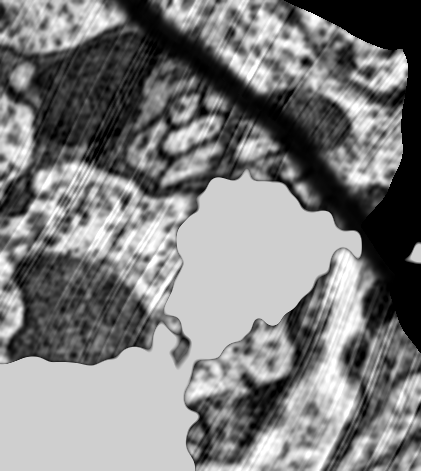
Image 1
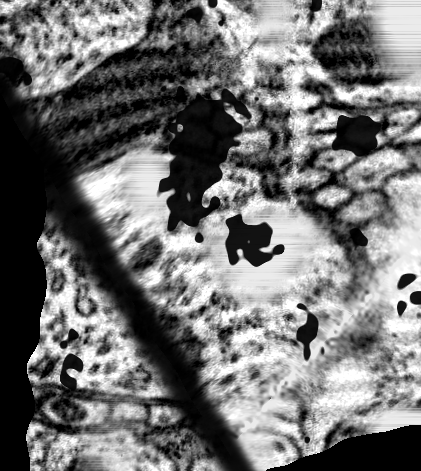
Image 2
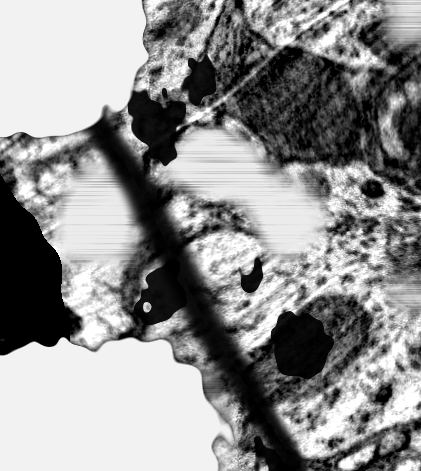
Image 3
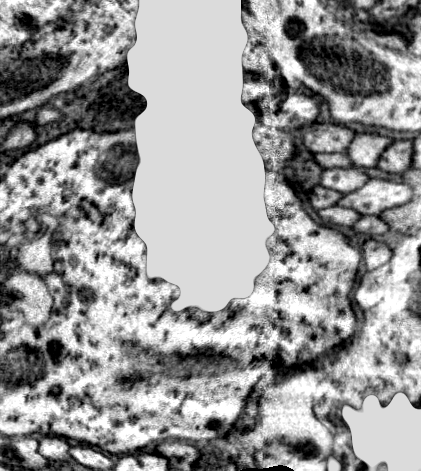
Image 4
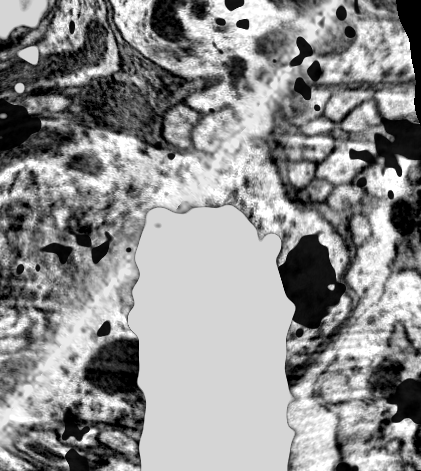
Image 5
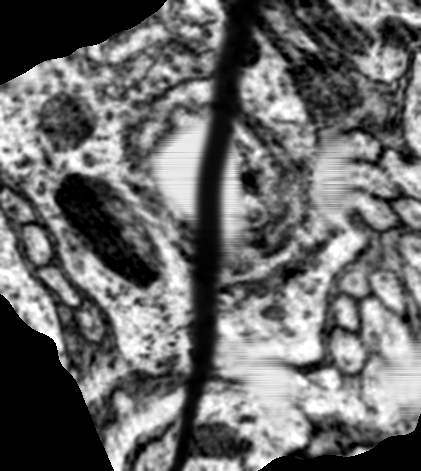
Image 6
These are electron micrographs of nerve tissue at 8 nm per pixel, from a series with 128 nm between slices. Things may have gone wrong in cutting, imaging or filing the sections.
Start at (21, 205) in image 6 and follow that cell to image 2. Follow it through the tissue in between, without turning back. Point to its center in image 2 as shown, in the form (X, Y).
(126, 411)

